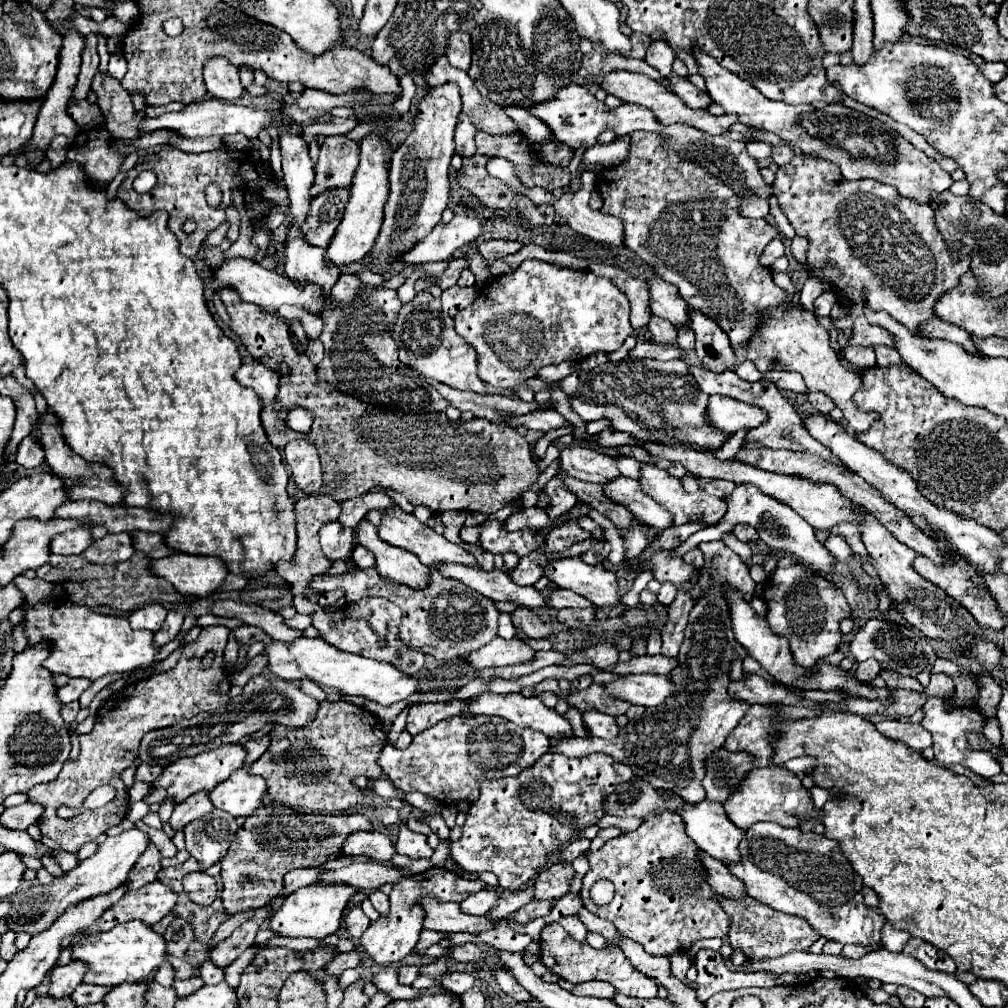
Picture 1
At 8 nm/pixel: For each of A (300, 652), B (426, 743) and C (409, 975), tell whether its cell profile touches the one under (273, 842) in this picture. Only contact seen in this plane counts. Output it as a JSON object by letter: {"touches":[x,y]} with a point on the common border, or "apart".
{"A":"apart","B":"apart","C":"apart"}

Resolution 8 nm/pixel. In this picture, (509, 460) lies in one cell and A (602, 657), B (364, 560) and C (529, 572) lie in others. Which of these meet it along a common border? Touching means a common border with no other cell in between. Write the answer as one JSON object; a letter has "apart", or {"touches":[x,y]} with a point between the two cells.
{"A":"apart","B":"apart","C":"apart"}

